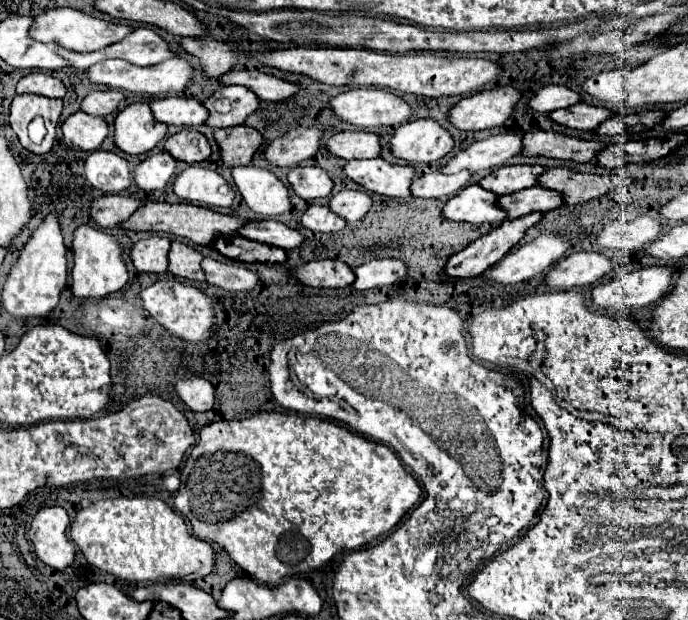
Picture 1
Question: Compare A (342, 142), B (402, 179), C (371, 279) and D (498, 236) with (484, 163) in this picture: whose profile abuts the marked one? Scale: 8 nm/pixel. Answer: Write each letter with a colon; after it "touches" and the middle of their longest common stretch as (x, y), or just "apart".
A: apart
B: apart
C: apart
D: apart

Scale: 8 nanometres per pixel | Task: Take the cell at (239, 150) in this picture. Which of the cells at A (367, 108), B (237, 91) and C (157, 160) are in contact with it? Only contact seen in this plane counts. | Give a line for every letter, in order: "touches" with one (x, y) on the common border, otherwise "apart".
A: apart
B: touches (229, 126)
C: apart

